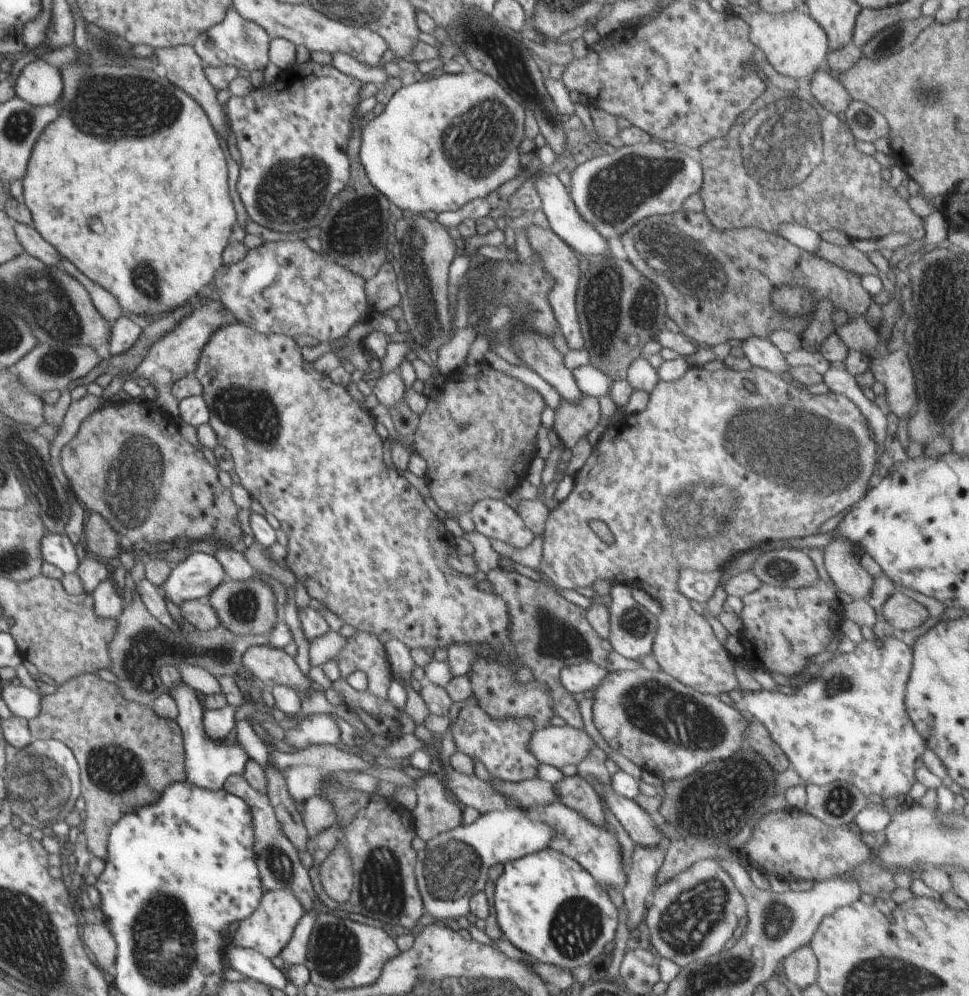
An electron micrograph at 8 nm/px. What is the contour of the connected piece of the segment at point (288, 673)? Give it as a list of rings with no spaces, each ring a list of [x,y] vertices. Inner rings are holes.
[[[252,645],[243,654],[243,666],[264,686],[291,686],[297,691],[310,688],[294,657],[284,649],[268,645]]]

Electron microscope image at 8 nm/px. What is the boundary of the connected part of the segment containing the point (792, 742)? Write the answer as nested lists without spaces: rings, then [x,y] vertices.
[[[899,636],[898,638],[884,640],[882,646],[875,645],[869,640],[864,639],[860,644],[856,645],[853,652],[842,653],[836,656],[831,662],[821,666],[820,677],[810,680],[803,688],[794,689],[794,694],[792,694],[792,696],[788,696],[788,694],[783,694],[782,692],[769,692],[766,690],[752,693],[746,690],[740,690],[743,694],[741,705],[750,712],[753,720],[762,723],[767,728],[771,737],[778,743],[778,746],[787,756],[790,767],[796,770],[806,785],[827,785],[834,781],[844,781],[856,785],[867,798],[872,796],[872,794],[874,794],[874,796],[878,794],[878,796],[881,796],[883,800],[886,801],[887,799],[906,794],[910,788],[912,788],[912,785],[917,782],[915,778],[916,766],[914,766],[914,762],[916,762],[920,756],[923,756],[923,752],[926,748],[925,740],[912,722],[905,703],[907,682],[909,674],[911,673],[912,663],[913,652],[902,642]]]

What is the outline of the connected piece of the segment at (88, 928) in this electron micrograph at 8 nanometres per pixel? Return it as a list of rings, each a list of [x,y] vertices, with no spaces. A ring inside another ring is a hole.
[[[100,917],[96,924],[85,924],[82,940],[94,964],[108,976],[108,968],[112,968],[115,963],[117,944]]]

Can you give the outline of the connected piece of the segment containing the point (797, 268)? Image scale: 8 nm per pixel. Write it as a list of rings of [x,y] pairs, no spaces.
[[[676,212],[646,217],[620,236],[627,259],[646,278],[662,284],[668,311],[667,315],[677,323],[680,330],[705,348],[713,347],[728,339],[745,339],[750,335],[769,338],[774,331],[796,334],[802,346],[802,333],[810,323],[810,315],[786,317],[780,315],[771,304],[771,290],[780,285],[804,287],[813,296],[815,304],[823,298],[831,298],[836,309],[848,308],[849,314],[864,314],[870,303],[870,295],[862,287],[861,276],[833,262],[814,256],[776,233],[767,233],[759,227],[730,228],[719,230],[704,214]]]

